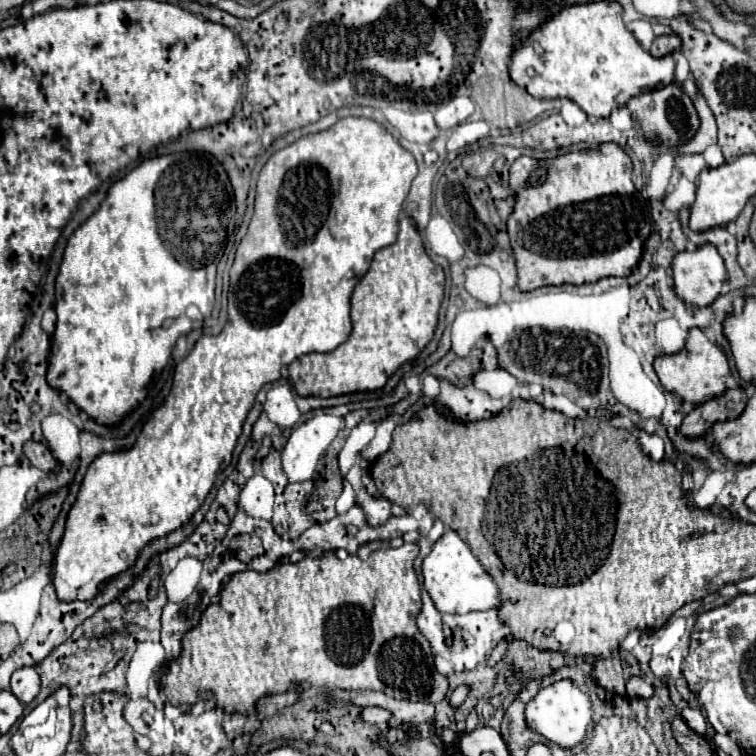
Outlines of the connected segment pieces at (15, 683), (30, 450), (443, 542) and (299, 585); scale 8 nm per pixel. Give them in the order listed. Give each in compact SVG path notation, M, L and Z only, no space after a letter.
M21 667L11 675L11 693L23 703L31 703L39 695L39 675L35 667Z
M27 441L23 453L29 459L29 463L41 471L55 471L59 467L59 461L51 455L49 447L39 441Z
M446 526L445 535L437 539L433 551L423 561L423 583L441 613L469 613L469 611L489 611L501 605L499 587L493 577L485 571L481 561L473 555L471 547Z
M403 543L401 547L377 549L365 561L359 555L339 557L337 553L325 553L321 557L307 555L305 559L301 559L297 563L277 563L273 569L269 569L265 573L257 573L257 571L247 569L247 571L239 571L239 573L231 575L219 593L219 603L209 605L203 611L199 625L189 629L183 635L179 657L173 659L169 663L169 667L157 671L157 681L159 681L161 691L165 693L165 697L171 705L181 705L181 703L193 705L195 701L211 699L211 695L213 695L221 709L225 709L227 713L237 711L243 715L253 711L257 699L261 699L265 693L283 693L283 691L289 691L291 687L309 689L311 685L321 685L325 689L371 689L371 691L389 693L395 699L411 699L411 701L425 701L427 699L431 703L439 703L441 699L445 699L449 683L447 683L445 675L437 673L437 669L433 665L431 647L415 625L415 617L421 611L421 587L419 587L415 569L413 569L413 561L417 555L419 555L417 543Z

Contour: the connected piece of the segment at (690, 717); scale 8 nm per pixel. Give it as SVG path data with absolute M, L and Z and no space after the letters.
M685 707L685 709L681 711L681 717L685 719L685 723L687 723L695 733L699 733L699 735L703 735L703 733L705 733L707 721L705 721L705 717L703 717L703 713L701 713L699 709Z

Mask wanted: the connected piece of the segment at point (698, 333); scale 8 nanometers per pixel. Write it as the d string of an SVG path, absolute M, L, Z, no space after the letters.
M695 327L689 331L683 351L673 355L659 355L655 359L655 373L669 393L677 393L683 401L691 401L697 405L715 395L721 395L727 389L725 377L729 375L729 363L725 353L715 343L711 343L701 329Z

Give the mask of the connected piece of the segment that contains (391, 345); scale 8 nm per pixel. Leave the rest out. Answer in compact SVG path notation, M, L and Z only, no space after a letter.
M403 217L397 241L375 253L369 271L351 293L353 329L349 339L329 353L307 353L289 365L289 379L297 395L333 397L381 389L401 363L415 359L433 339L443 285L443 269L425 253L415 223Z

